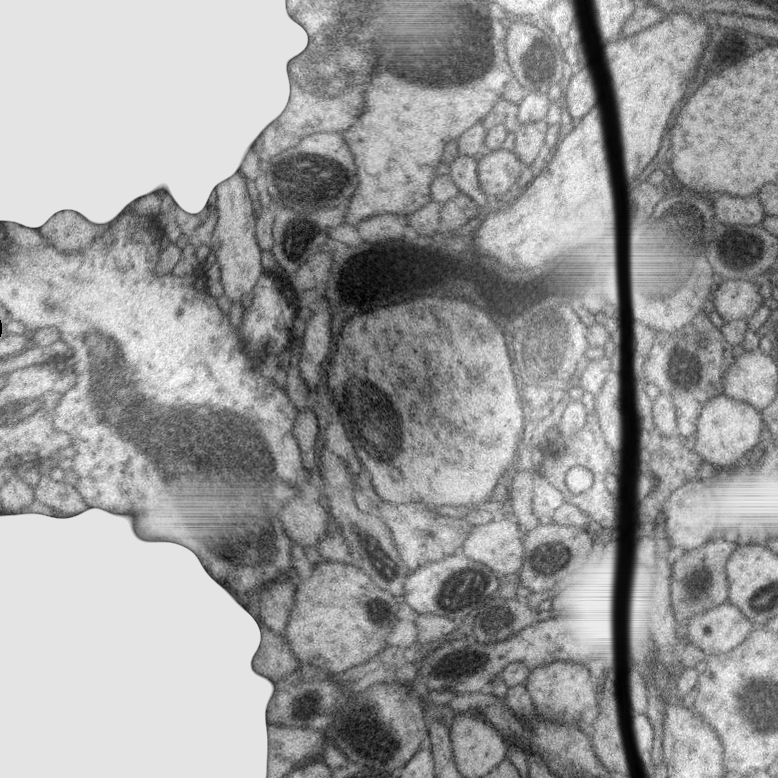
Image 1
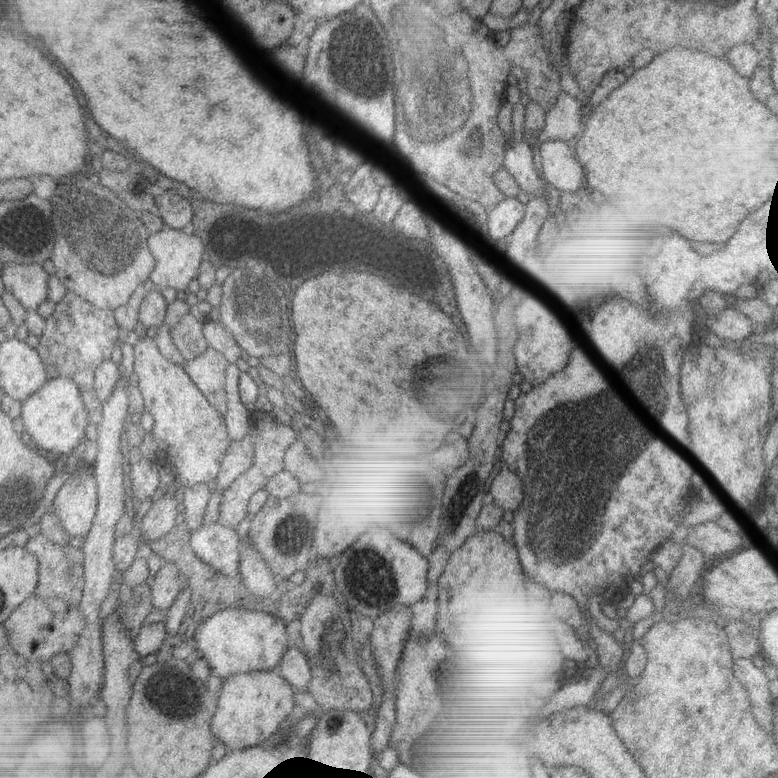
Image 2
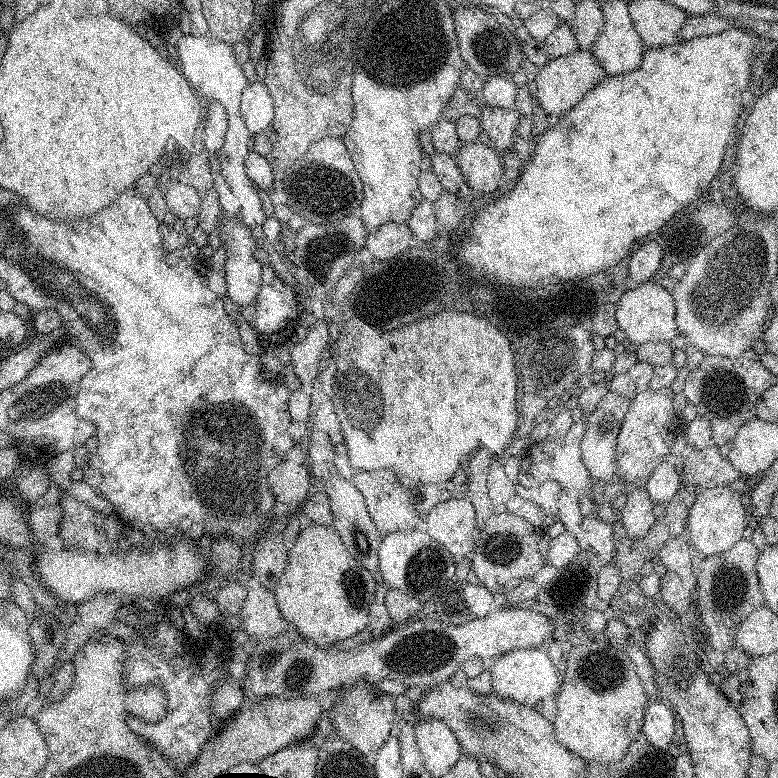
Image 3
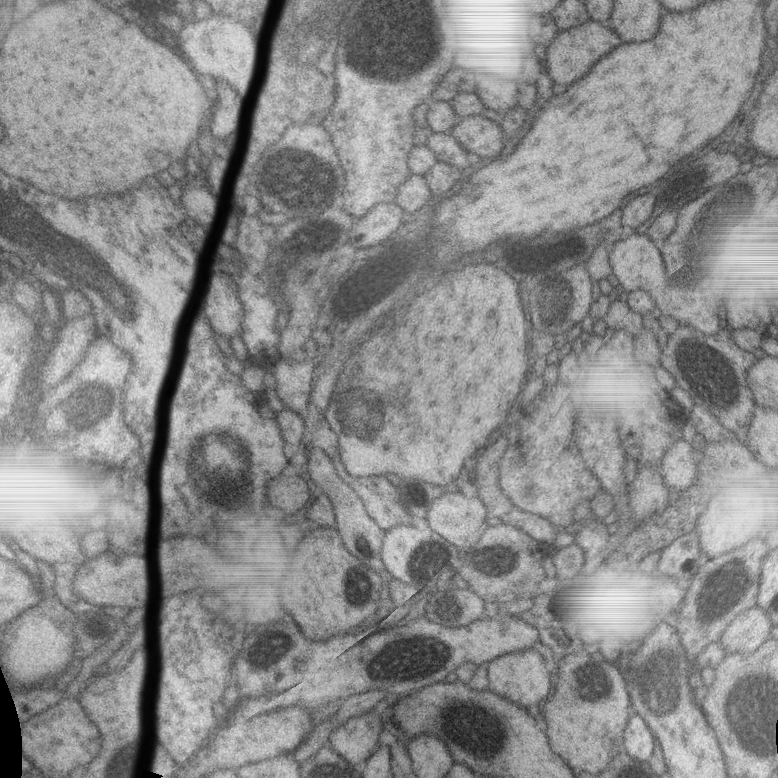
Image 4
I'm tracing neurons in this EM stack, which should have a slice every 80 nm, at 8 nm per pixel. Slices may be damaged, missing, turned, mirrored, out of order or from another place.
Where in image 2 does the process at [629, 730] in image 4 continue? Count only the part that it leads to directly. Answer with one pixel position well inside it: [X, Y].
[94, 730]

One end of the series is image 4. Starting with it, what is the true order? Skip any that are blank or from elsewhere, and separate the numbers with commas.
4, 3, 1, 2

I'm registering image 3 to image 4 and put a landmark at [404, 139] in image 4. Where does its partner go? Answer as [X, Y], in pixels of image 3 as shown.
[412, 157]

